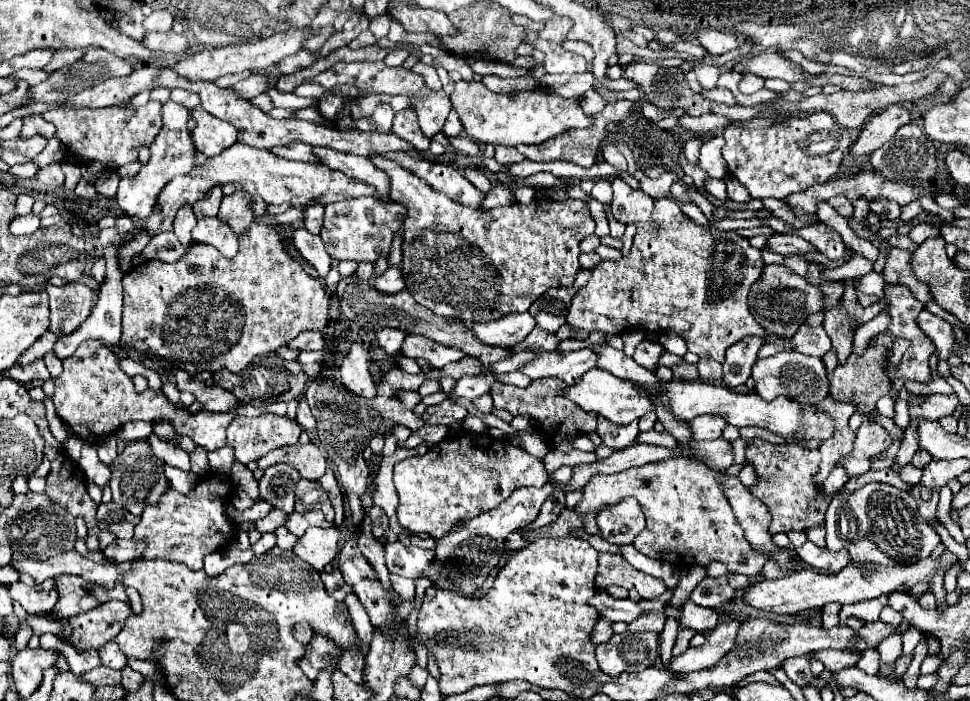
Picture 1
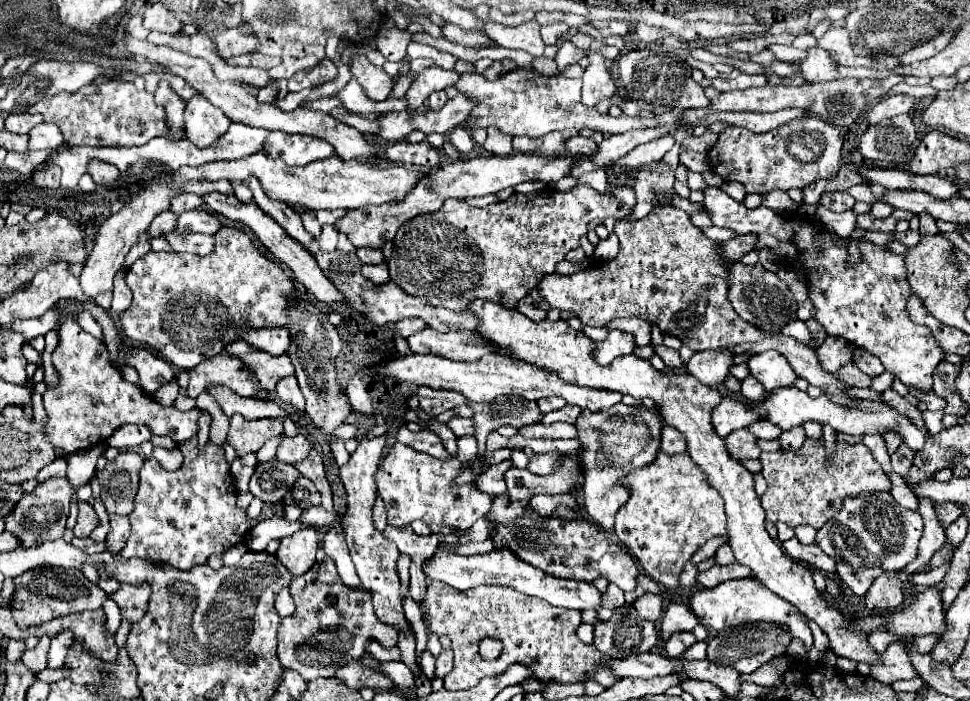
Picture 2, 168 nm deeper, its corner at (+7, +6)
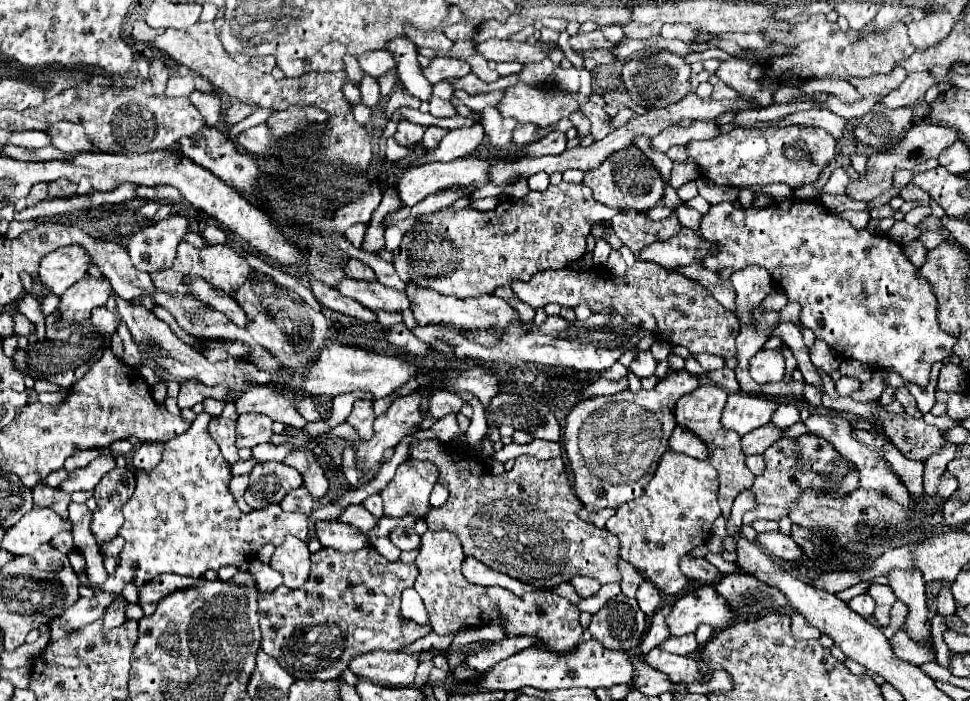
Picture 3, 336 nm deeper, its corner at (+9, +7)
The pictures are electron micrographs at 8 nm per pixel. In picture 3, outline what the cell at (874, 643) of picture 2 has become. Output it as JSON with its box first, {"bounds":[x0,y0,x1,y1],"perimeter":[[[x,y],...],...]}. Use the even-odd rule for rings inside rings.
{"bounds":[890,632,934,664],"perimeter":[[[898,632],[890,642],[894,646],[894,652],[902,660],[908,660],[908,662],[914,662],[914,664],[934,662],[934,656],[932,656],[934,654],[934,642],[932,642],[932,638],[928,640],[928,646],[926,646],[926,644],[912,642],[910,636],[906,636],[906,632]]]}

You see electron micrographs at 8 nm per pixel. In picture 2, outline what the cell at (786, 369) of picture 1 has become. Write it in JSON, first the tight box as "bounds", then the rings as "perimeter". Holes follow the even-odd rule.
{"bounds":[748,351,798,391],"perimeter":[[[764,351],[748,359],[750,375],[756,377],[766,391],[772,391],[774,387],[790,387],[798,381],[796,371],[790,367],[790,363],[774,351]]]}

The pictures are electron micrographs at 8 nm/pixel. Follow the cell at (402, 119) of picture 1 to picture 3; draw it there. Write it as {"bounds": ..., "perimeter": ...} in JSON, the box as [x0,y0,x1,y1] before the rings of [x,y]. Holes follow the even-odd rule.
{"bounds":[422,58,470,84],"perimeter":[[[434,58],[430,66],[422,70],[426,80],[430,80],[430,84],[436,84],[448,78],[462,78],[468,72],[470,72],[470,64],[460,58]]]}

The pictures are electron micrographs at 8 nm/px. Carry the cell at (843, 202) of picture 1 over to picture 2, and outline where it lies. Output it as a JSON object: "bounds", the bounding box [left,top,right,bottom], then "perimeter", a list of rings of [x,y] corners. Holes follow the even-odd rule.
{"bounds":[820,191,856,213],"perimeter":[[[826,191],[826,193],[822,193],[820,203],[822,203],[824,207],[836,211],[836,213],[842,213],[842,211],[852,209],[856,201],[854,201],[854,197],[852,197],[850,193],[846,193],[846,191],[834,191],[834,193],[828,193],[828,191]]]}

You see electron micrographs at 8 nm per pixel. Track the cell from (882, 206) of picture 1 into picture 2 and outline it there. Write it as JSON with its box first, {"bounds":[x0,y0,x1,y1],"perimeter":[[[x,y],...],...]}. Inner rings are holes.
{"bounds":[848,183,876,203],"perimeter":[[[861,183],[852,187],[852,189],[848,189],[848,193],[854,197],[854,199],[859,202],[865,203],[875,203],[876,198],[871,192],[870,188],[866,183]]]}

